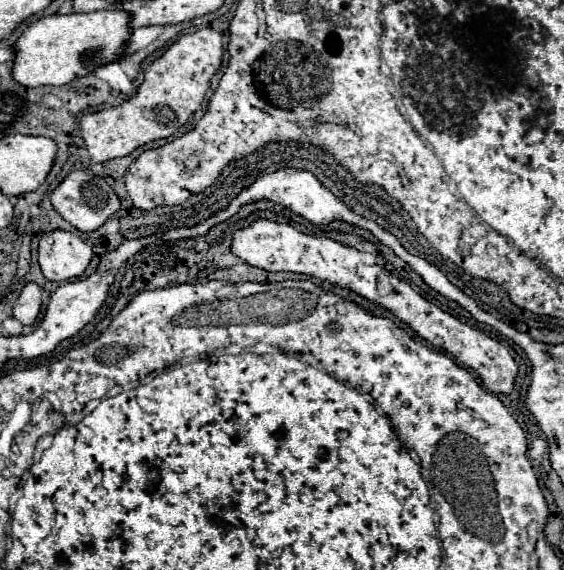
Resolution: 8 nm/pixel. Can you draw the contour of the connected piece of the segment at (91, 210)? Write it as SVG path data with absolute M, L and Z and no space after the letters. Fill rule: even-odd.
M75 170L71 172L51 194L51 204L53 208L67 220L71 222L77 230L81 232L91 232L97 230L109 216L113 216L119 210L119 198L115 190L107 184L105 178L99 178L91 172Z

